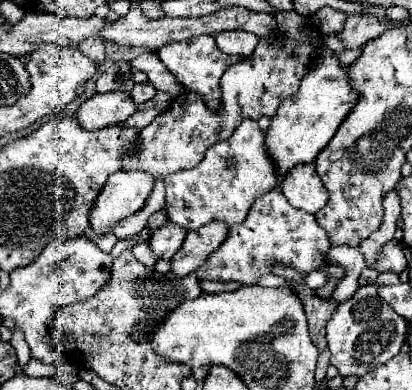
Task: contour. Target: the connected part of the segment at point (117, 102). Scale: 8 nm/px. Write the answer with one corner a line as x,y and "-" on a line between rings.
108,92
86,100
80,106
76,120
88,130
100,130
124,122
134,112
136,104
132,102
130,92

